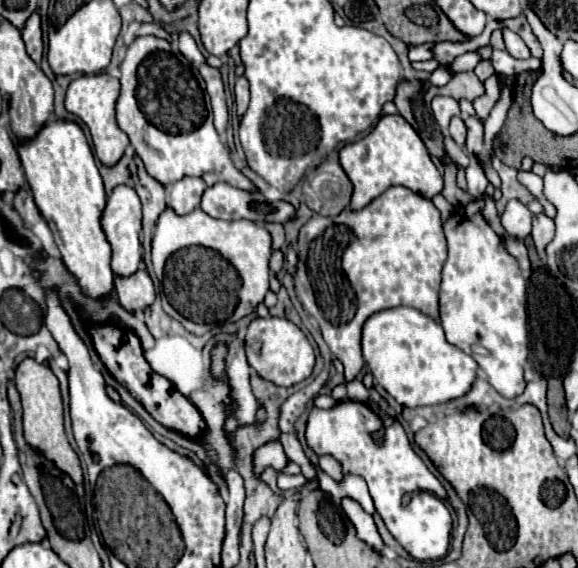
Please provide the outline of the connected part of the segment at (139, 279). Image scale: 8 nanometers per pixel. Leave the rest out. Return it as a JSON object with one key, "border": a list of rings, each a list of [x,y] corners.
{"border":[[[140,268],[138,272],[134,272],[132,276],[126,276],[126,278],[116,276],[114,288],[118,292],[122,308],[126,308],[128,312],[146,310],[154,302],[154,296],[156,296],[146,268]]]}

